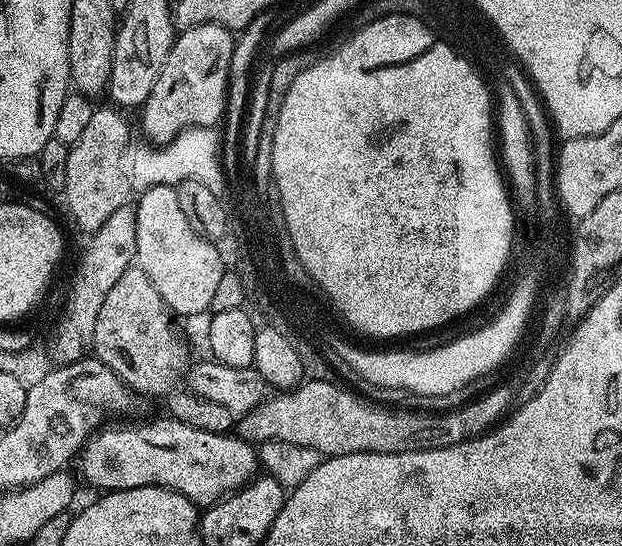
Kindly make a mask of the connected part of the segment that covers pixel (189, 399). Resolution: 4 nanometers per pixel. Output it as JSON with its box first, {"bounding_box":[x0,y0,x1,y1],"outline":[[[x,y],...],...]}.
{"bounding_box":[91,267,233,433],"outline":[[[138,267],[127,269],[125,275],[113,283],[109,295],[105,295],[105,303],[101,303],[91,340],[94,356],[136,394],[167,397],[166,412],[176,421],[210,433],[231,433],[233,418],[221,403],[209,403],[181,387],[189,368],[187,345],[179,338],[171,320],[173,314],[161,295],[157,295],[157,287],[153,287],[149,275]]]}

